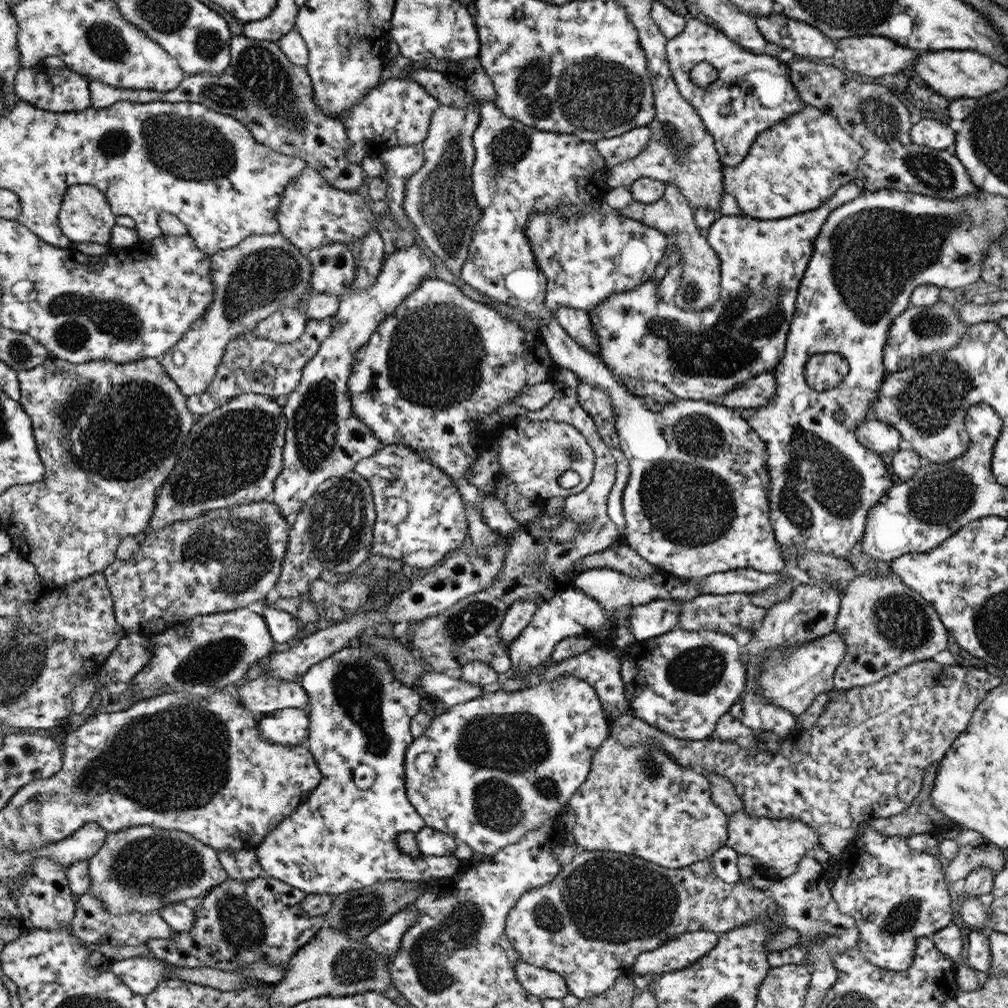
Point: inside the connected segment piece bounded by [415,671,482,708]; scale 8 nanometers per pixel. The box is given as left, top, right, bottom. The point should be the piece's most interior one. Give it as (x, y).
(451, 691)

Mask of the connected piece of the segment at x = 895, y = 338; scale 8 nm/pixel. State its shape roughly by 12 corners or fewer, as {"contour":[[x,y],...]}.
{"contour":[[908,307],[893,319],[885,373],[952,349],[968,324],[956,307]]}

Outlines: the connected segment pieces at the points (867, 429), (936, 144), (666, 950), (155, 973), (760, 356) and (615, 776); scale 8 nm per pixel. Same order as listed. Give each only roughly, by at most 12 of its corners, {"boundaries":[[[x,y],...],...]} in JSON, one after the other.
{"boundaries":[[[873,417],[855,438],[886,457],[905,446],[894,428]],[[925,118],[912,125],[910,138],[940,152],[953,148],[948,123]],[[684,932],[640,953],[630,975],[688,968],[716,946],[714,932]],[[143,956],[114,961],[111,972],[140,996],[167,976],[164,960]],[[852,182],[706,231],[702,311],[650,278],[591,311],[604,364],[714,403],[784,356],[816,236]],[[610,732],[568,804],[585,851],[683,868],[727,847],[709,779]]]}

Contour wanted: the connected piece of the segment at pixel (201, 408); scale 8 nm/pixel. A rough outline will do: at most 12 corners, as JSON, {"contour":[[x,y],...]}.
{"contour":[[310,318],[288,344],[238,334],[207,391],[199,417],[242,394],[290,395],[331,330]]}

